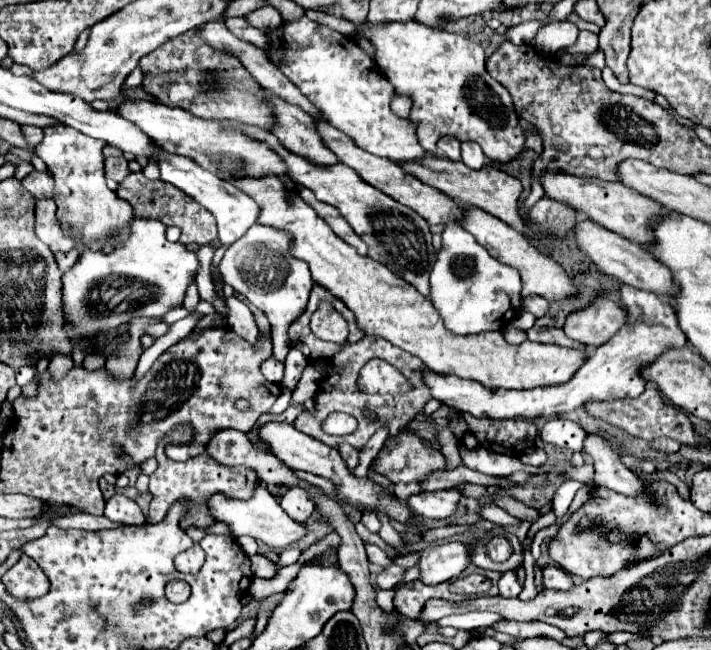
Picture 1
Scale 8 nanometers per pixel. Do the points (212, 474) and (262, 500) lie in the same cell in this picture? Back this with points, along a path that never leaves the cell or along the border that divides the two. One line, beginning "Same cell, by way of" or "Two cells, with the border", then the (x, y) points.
Two cells, with the border (217, 521), (213, 519), (212, 513), (209, 511), (209, 497), (220, 493), (232, 500), (250, 500), (255, 492), (254, 485)

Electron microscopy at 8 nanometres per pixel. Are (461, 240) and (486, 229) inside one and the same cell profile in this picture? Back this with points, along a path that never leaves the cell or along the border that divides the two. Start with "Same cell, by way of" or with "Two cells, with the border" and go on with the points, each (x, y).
Two cells, with the border (457, 221), (496, 260), (515, 268), (519, 272), (521, 278), (521, 298)

